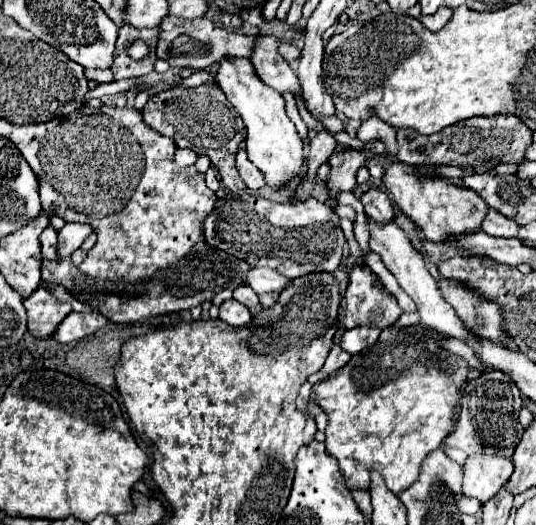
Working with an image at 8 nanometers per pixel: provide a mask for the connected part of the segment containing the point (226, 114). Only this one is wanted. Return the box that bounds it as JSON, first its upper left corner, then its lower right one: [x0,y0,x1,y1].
[141,83,247,193]

